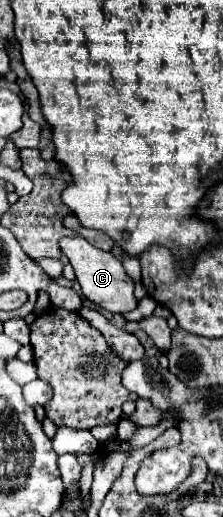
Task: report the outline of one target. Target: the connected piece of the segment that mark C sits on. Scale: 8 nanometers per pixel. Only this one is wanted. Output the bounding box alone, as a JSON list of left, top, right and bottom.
[59,236,137,312]

